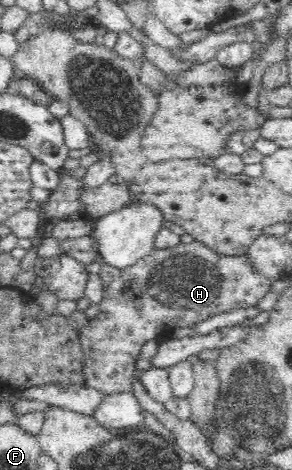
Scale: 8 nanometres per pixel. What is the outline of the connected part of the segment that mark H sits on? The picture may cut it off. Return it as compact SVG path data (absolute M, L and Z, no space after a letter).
M192 241L190 243L184 244L179 242L179 245L173 246L167 249L157 249L153 248L145 257L142 257L139 261L136 261L133 265L130 265L125 269L117 269L103 263L99 270L99 278L101 278L101 287L103 289L103 299L99 304L99 309L101 312L91 321L80 333L80 343L82 346L82 351L85 355L84 374L86 379L86 385L102 391L104 394L112 394L115 392L129 391L131 392L130 383L132 382L132 377L139 373L136 367L136 360L140 356L142 345L151 340L155 340L157 335L171 335L177 327L191 327L191 325L199 324L213 317L213 315L221 315L226 312L230 312L235 309L240 308L250 308L256 307L258 302L263 299L269 292L272 291L273 280L267 279L259 274L253 272L253 268L250 267L249 260L246 259L246 255L239 256L225 256L219 255L214 249L209 248L205 244L199 241Z

